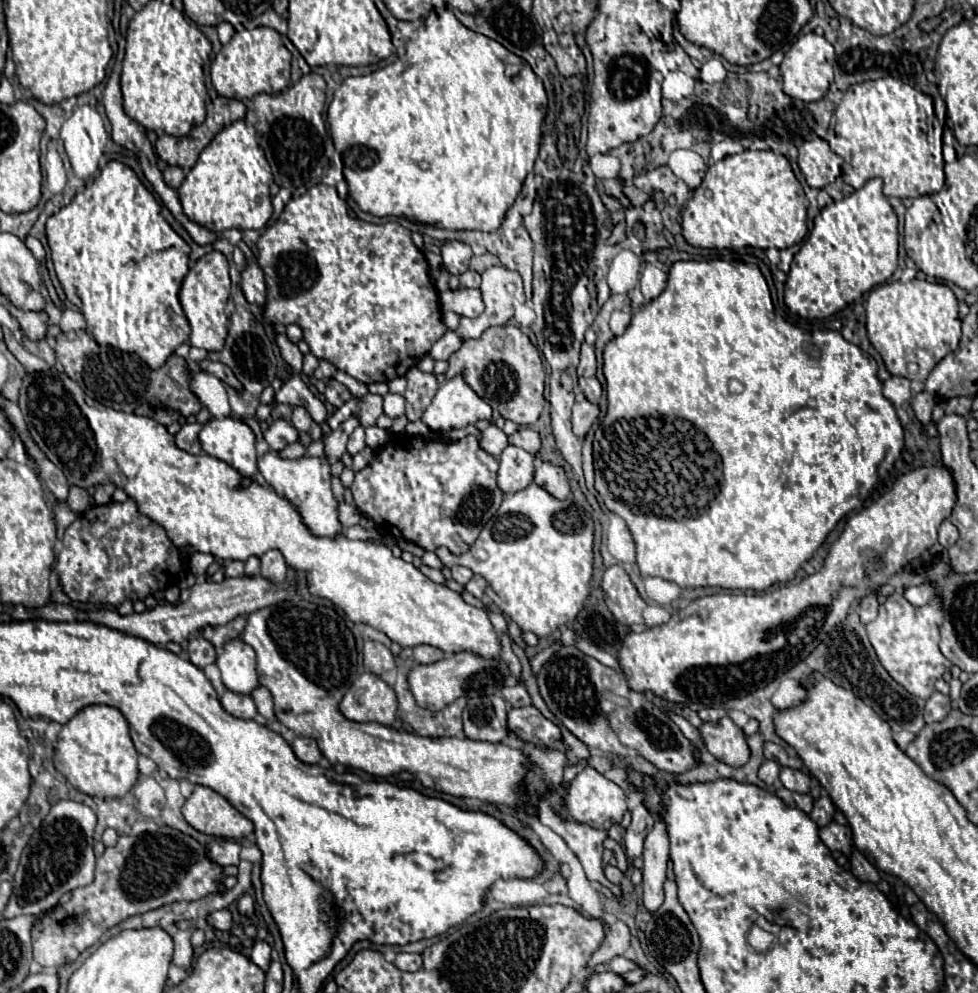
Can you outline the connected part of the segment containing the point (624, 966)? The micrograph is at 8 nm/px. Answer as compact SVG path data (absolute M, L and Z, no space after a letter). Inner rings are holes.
M615 957L615 959L611 959L609 969L611 969L613 973L623 975L623 973L627 973L627 971L637 969L637 963L635 963L635 961L631 961L631 959L627 959L627 957Z

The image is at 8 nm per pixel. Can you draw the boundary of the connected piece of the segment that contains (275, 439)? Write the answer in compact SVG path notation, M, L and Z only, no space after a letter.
M277 419L277 421L271 423L269 429L265 431L265 441L269 443L271 449L281 451L283 447L299 441L299 431L297 431L295 427L291 427L287 421Z

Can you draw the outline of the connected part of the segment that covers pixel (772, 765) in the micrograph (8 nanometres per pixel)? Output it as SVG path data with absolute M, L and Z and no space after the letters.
M763 761L763 765L759 767L759 779L765 783L765 785L773 785L777 779L779 779L779 763L775 761Z

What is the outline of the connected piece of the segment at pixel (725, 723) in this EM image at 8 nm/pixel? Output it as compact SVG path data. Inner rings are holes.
M723 717L719 723L703 723L699 731L705 739L707 751L715 759L739 767L747 763L747 757L751 757L745 733L729 717Z

